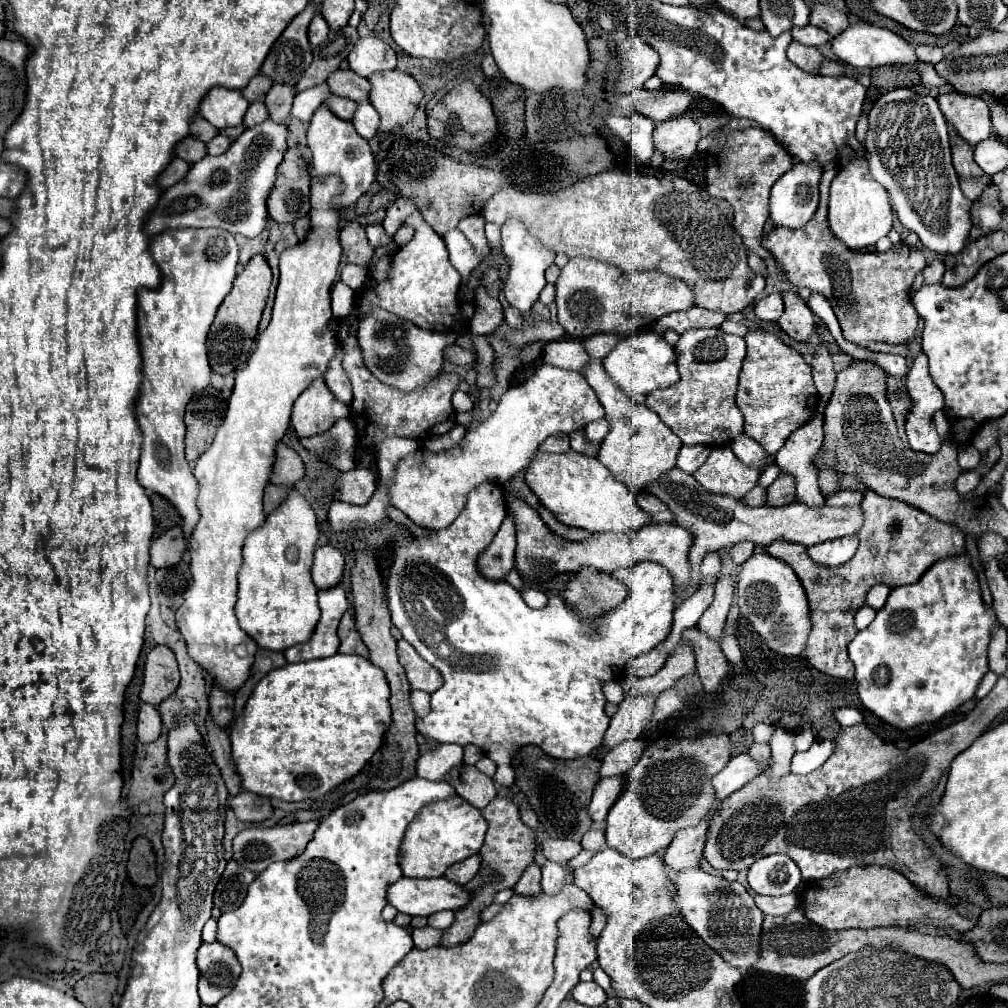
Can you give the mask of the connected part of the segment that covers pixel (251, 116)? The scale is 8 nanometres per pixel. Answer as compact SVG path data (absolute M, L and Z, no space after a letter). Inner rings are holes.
M253 102L253 104L249 106L245 118L243 118L243 124L249 128L249 126L257 126L257 124L265 122L267 118L269 118L269 112L267 112L265 104L263 104L263 102Z

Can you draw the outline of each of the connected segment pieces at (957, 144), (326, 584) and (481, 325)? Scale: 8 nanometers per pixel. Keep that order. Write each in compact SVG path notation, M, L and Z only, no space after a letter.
M951 130L949 136L951 136L953 166L959 174L959 178L981 178L981 176L985 176L985 172L973 160L973 148L955 130Z
M321 546L315 550L315 564L313 564L313 582L317 588L331 588L339 584L343 574L343 556L333 546Z
M477 284L475 288L475 314L470 321L470 331L473 334L489 334L501 324L503 310L499 300L487 296L485 286Z

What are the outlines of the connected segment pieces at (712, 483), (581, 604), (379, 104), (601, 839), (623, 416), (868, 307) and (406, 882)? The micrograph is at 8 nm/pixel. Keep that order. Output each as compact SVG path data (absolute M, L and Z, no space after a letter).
M717 446L693 476L711 494L741 500L741 496L757 484L763 468L771 464L775 464L775 458L767 456L761 466L749 466L733 454L731 446Z
M583 566L573 574L559 596L581 616L595 620L597 616L603 616L605 612L617 608L627 598L627 584L615 580L607 572Z
M399 70L377 72L377 76L371 76L369 82L369 100L381 116L381 132L405 126L423 98L423 88L419 82L411 74Z
M595 828L585 836L585 850L603 850L605 848L605 830L603 828Z
M591 358L589 372L585 372L585 380L595 390L601 406L605 408L605 418L611 424L609 434L599 446L597 460L613 474L613 478L625 484L631 492L639 494L647 484L659 480L661 474L675 466L675 458L681 450L681 440L659 420L659 416L649 410L645 404L631 402L625 392L621 392L613 380L609 380L607 372L603 370L601 360Z
M833 164L823 168L821 202L813 220L793 232L787 228L775 228L763 238L763 246L783 266L783 274L791 284L817 290L829 300L845 340L859 346L867 346L873 340L887 344L909 344L915 336L919 320L917 310L909 302L909 288L919 270L927 266L927 260L917 248L903 244L895 244L883 254L849 252L849 248L845 248L845 244L841 244L827 226L829 186L837 176L837 170L839 168L833 168Z
M401 878L389 892L387 900L399 912L409 916L431 916L441 910L459 910L469 902L471 892L447 878Z

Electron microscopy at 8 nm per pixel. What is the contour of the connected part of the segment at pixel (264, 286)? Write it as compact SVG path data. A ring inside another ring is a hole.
M253 256L241 274L237 274L233 282L233 290L225 296L223 304L219 306L219 312L215 316L215 322L211 324L211 330L207 334L207 348L209 348L209 364L213 372L217 374L231 374L235 370L241 370L247 364L253 340L257 336L257 326L269 296L271 286L271 268L263 256Z

